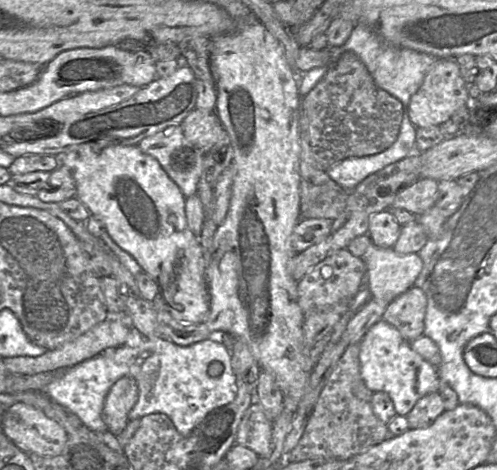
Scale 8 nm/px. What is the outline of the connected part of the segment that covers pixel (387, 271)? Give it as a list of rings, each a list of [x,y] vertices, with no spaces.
[[[372,245],[363,257],[366,267],[366,287],[370,297],[391,303],[414,286],[423,262],[417,253],[400,254],[393,248]]]

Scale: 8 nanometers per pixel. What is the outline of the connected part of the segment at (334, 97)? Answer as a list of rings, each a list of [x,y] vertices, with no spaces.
[[[352,51],[329,65],[324,77],[301,99],[308,123],[311,151],[323,170],[350,157],[374,155],[397,139],[403,120],[403,104],[374,82],[364,63]]]

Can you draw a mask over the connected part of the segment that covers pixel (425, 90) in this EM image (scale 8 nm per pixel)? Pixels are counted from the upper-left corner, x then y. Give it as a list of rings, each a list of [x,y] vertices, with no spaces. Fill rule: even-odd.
[[[437,59],[426,73],[423,82],[409,103],[409,116],[418,128],[440,126],[448,121],[458,110],[470,106],[469,85],[463,79],[459,66],[452,59]]]

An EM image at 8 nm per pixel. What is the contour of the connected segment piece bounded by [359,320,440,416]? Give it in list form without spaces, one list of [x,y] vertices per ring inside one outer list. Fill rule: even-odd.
[[[384,320],[373,325],[360,341],[359,362],[366,387],[373,393],[386,392],[397,415],[407,416],[419,399],[438,392],[440,380],[437,368],[415,352],[399,330]]]

